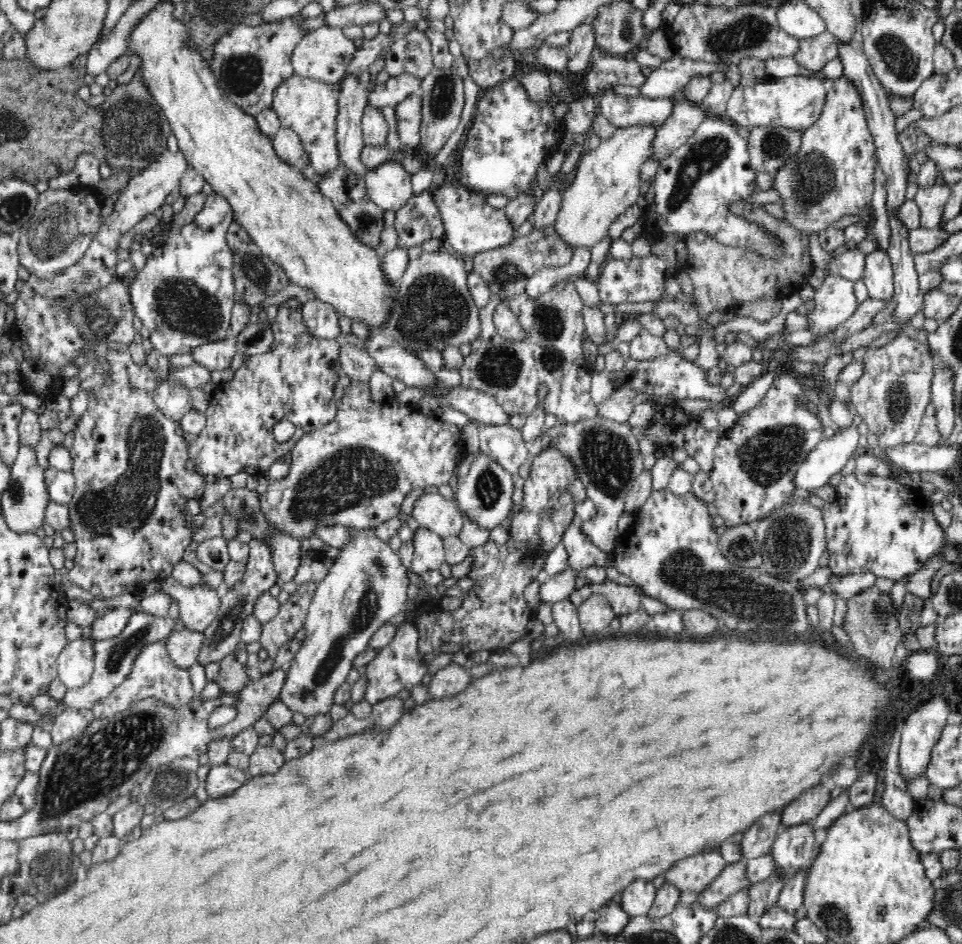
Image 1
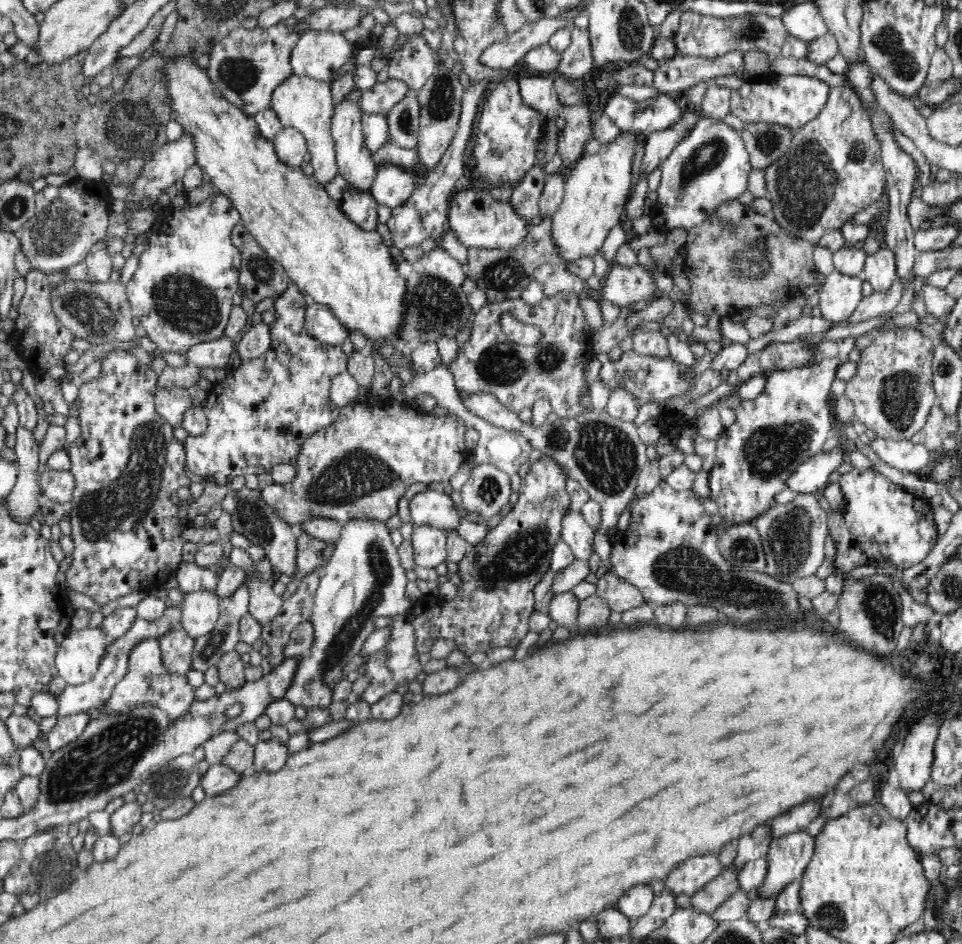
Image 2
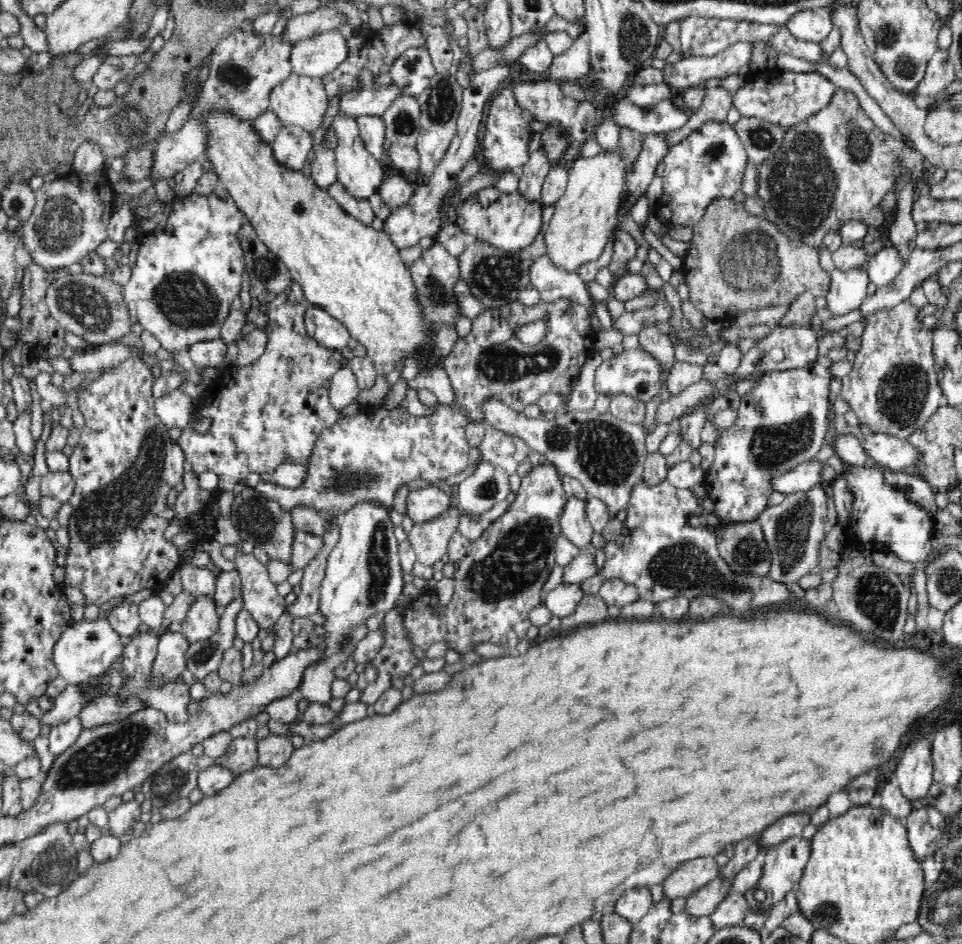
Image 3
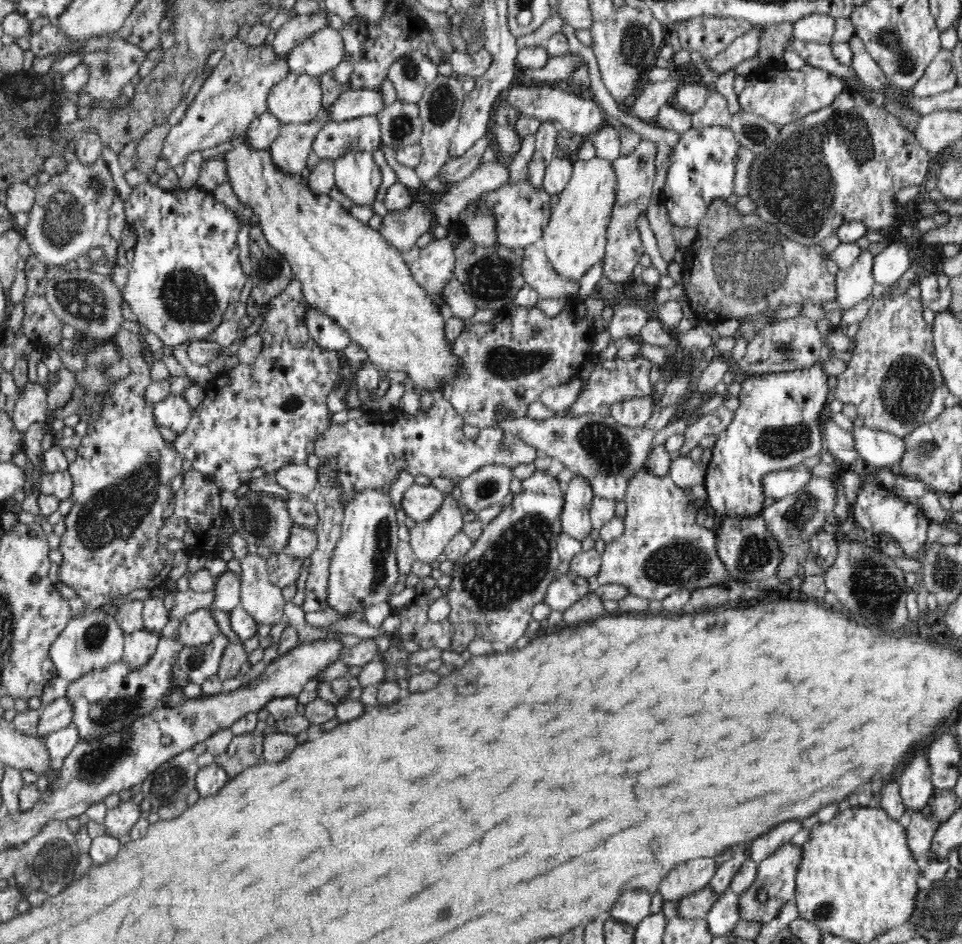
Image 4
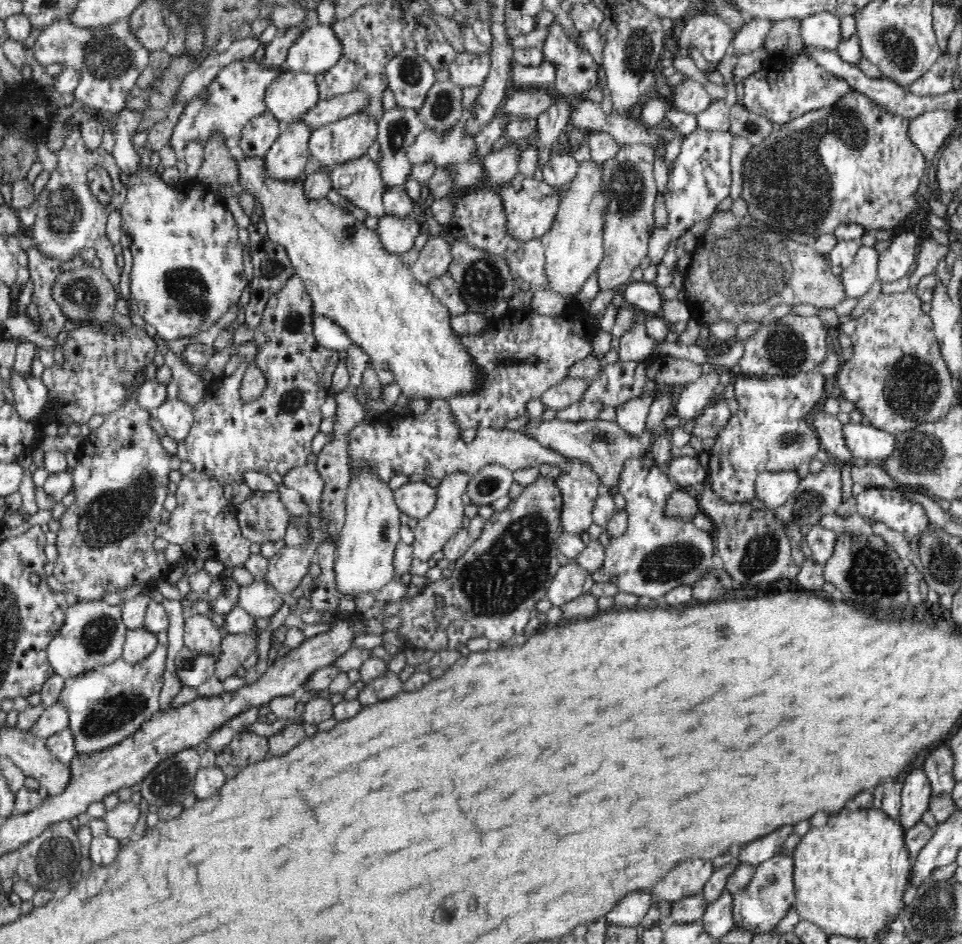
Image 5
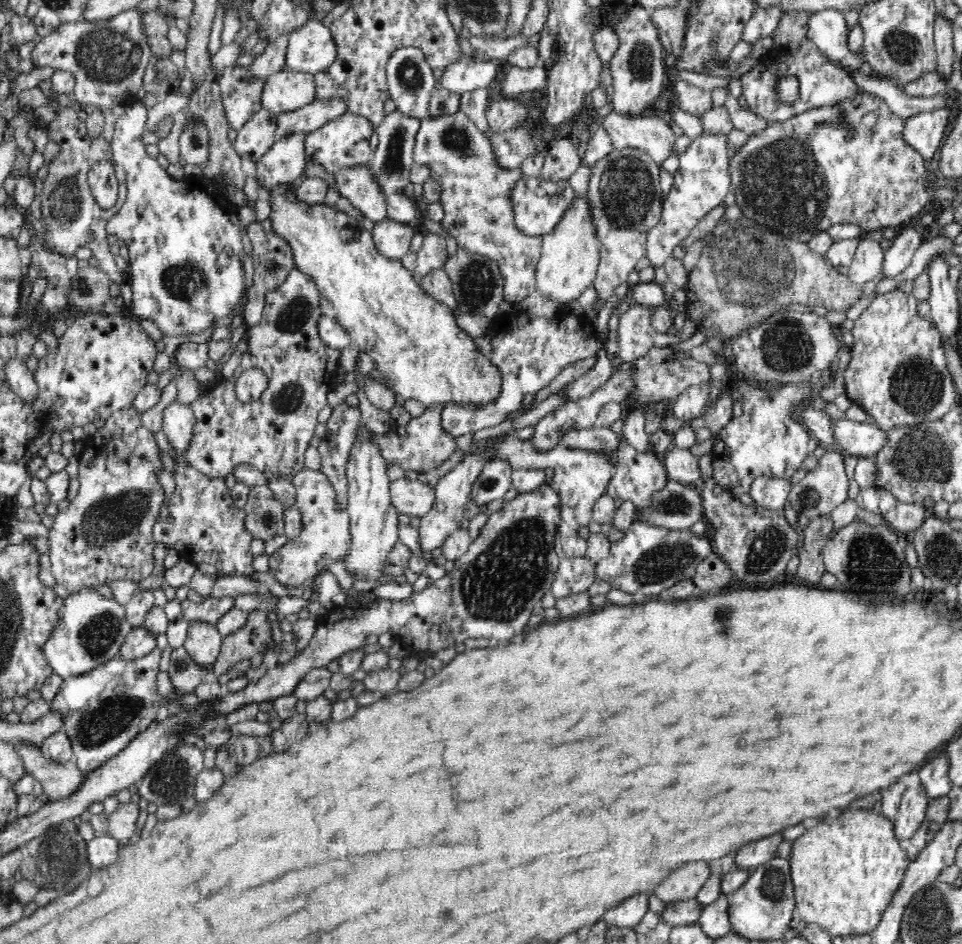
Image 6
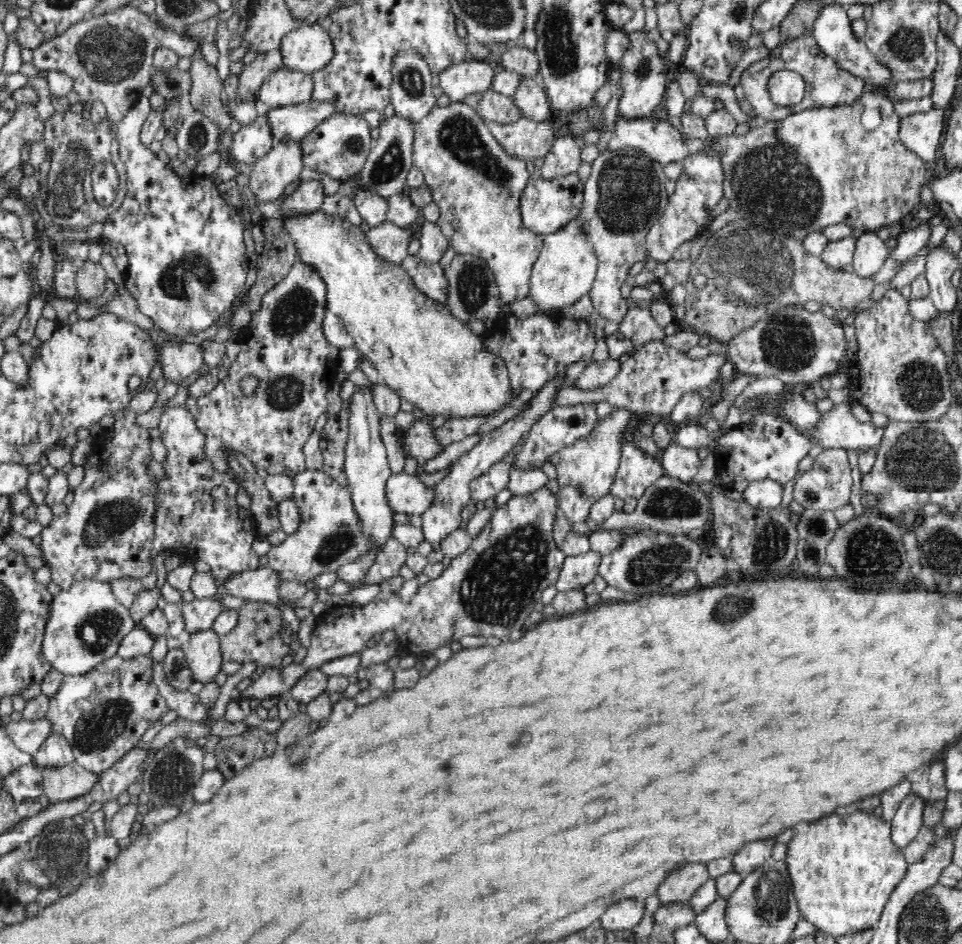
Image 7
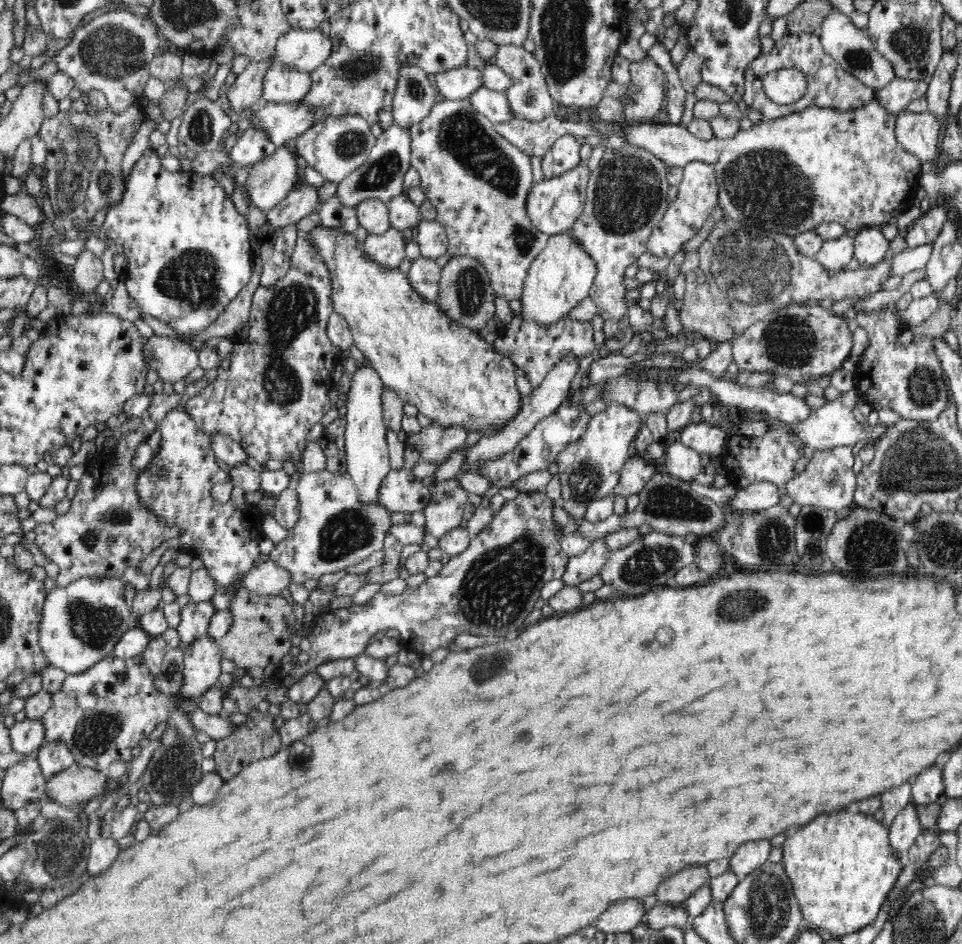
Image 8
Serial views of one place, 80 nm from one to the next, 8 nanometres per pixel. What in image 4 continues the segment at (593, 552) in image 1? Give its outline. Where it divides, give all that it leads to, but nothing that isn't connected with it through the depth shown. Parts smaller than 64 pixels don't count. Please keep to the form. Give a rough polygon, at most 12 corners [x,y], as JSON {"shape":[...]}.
{"shape":[[574,473],[563,493],[564,533],[582,542],[593,530],[595,497],[587,476]]}

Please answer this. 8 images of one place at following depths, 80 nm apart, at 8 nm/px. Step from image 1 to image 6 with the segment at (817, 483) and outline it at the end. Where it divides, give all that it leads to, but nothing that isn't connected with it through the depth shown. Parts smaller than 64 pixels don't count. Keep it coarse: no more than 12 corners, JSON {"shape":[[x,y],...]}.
{"shape":[[760,476],[752,481],[756,506],[781,511],[792,484]]}

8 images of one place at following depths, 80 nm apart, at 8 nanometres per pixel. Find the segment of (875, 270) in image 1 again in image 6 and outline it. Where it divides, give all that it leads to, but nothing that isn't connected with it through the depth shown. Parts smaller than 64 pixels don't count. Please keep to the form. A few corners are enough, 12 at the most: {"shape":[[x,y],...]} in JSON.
{"shape":[[907,226],[885,252],[884,278],[900,275],[930,235]]}

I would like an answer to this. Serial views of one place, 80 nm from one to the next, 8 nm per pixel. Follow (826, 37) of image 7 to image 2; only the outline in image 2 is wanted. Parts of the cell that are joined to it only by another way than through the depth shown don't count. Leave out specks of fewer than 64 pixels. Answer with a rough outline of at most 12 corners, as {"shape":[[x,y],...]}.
{"shape":[[814,3],[784,14],[790,35],[808,43],[829,32]]}

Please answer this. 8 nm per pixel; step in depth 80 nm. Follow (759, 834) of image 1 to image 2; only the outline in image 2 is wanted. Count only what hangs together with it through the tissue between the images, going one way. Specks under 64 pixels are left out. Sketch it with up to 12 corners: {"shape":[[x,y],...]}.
{"shape":[[768,824],[737,839],[731,864],[740,872],[752,860],[766,858],[771,840]]}

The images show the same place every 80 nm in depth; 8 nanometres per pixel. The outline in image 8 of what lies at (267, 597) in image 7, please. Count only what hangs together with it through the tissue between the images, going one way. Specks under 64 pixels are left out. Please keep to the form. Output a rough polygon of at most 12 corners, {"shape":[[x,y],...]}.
{"shape":[[271,558],[245,572],[238,586],[286,593],[292,572]]}

